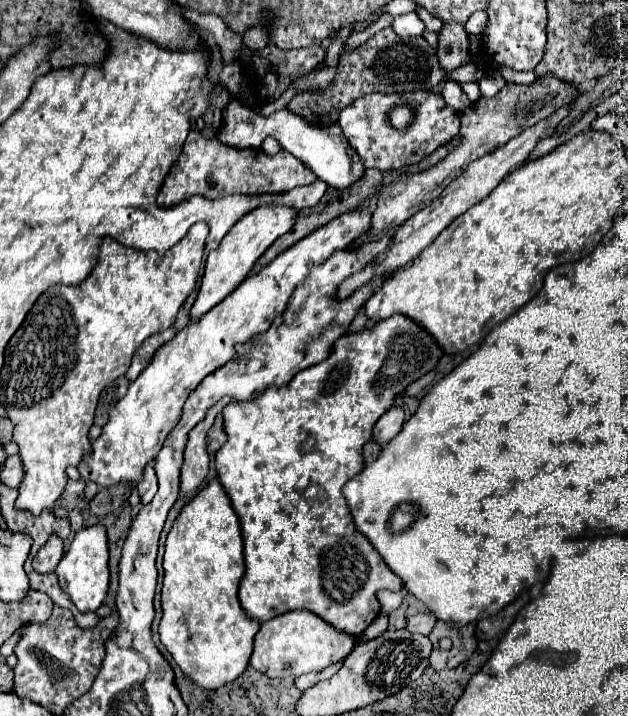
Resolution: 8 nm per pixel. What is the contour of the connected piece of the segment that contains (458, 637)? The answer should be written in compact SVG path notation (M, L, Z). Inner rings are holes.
M436 622L436 626L430 632L430 642L434 646L432 654L430 654L430 666L434 670L444 670L444 668L454 668L462 662L466 662L472 652L476 650L476 636L474 636L474 628L476 624L468 624L462 628L448 628L444 622ZM440 638L450 638L452 640L452 650L442 652L438 648L438 640Z

